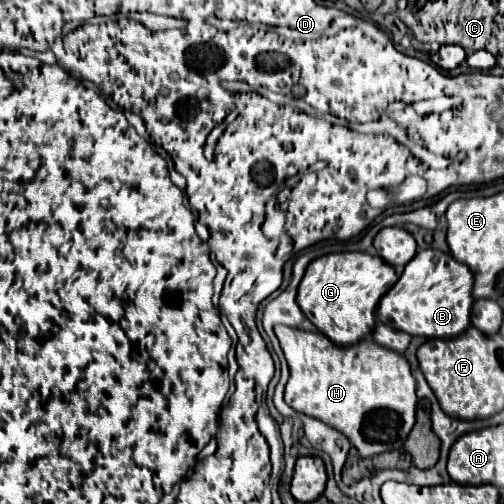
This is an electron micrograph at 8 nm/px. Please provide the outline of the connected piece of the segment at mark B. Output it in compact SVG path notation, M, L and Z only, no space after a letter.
M432 248L420 250L404 268L398 282L384 294L376 316L410 336L454 338L470 326L470 308L474 302L472 284L472 272L450 254Z

